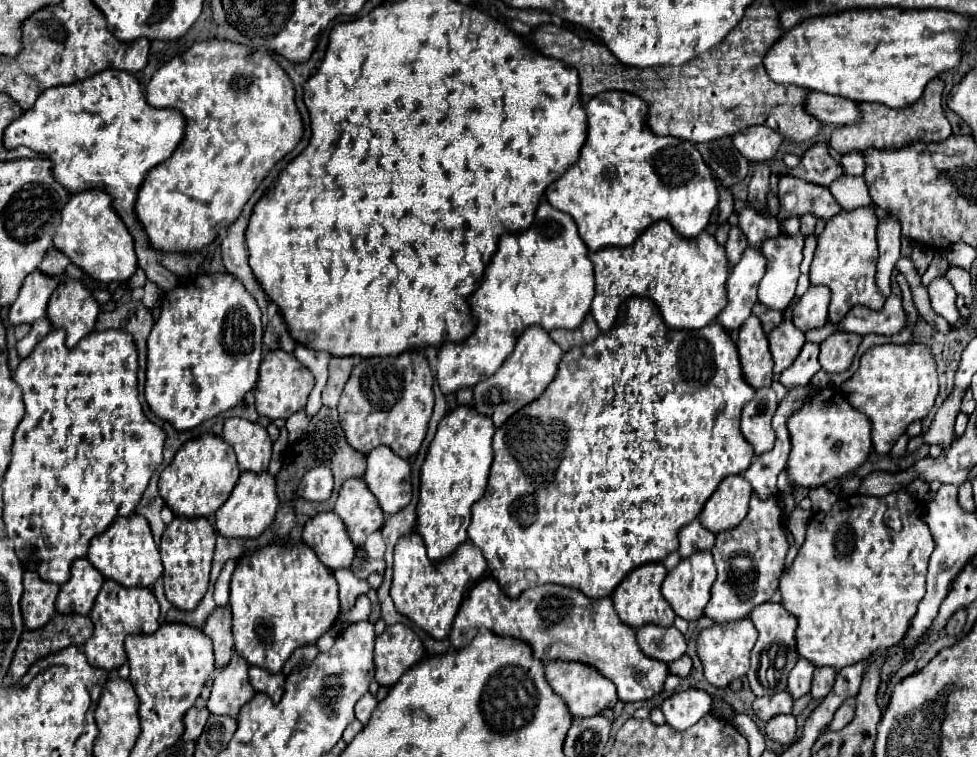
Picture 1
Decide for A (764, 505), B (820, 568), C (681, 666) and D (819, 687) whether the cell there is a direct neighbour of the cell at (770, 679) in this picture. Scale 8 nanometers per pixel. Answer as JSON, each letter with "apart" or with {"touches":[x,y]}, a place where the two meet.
{"A":{"touches":[757,606]},"B":{"touches":[796,627]},"C":"apart","D":"apart"}

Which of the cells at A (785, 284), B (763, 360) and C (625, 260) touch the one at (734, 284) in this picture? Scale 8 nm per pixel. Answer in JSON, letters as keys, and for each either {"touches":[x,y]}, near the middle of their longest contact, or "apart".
{"A":{"touches":[763,274]},"B":{"touches":[744,321]},"C":{"touches":[726,292]}}

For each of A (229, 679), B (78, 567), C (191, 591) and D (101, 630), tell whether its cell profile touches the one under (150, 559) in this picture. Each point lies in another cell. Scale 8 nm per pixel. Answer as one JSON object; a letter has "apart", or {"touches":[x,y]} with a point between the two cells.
{"A":"apart","B":{"touches":[95,567]},"C":{"touches":[160,559]},"D":{"touches":[125,586]}}

